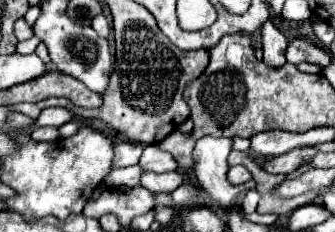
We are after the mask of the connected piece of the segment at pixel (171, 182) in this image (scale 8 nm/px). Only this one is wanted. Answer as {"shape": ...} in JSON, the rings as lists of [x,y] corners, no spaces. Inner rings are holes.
{"shape":[[[144,171],[140,175],[140,185],[150,189],[152,193],[172,193],[180,183],[182,183],[182,175],[178,175],[176,171],[168,171],[168,173]]]}

